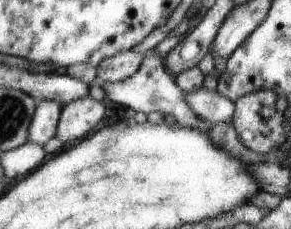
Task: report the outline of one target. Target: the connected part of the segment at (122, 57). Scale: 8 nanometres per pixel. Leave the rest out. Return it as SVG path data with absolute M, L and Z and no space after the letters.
M121 50L115 55L106 57L96 65L94 75L100 82L116 82L138 70L142 54L132 50Z

